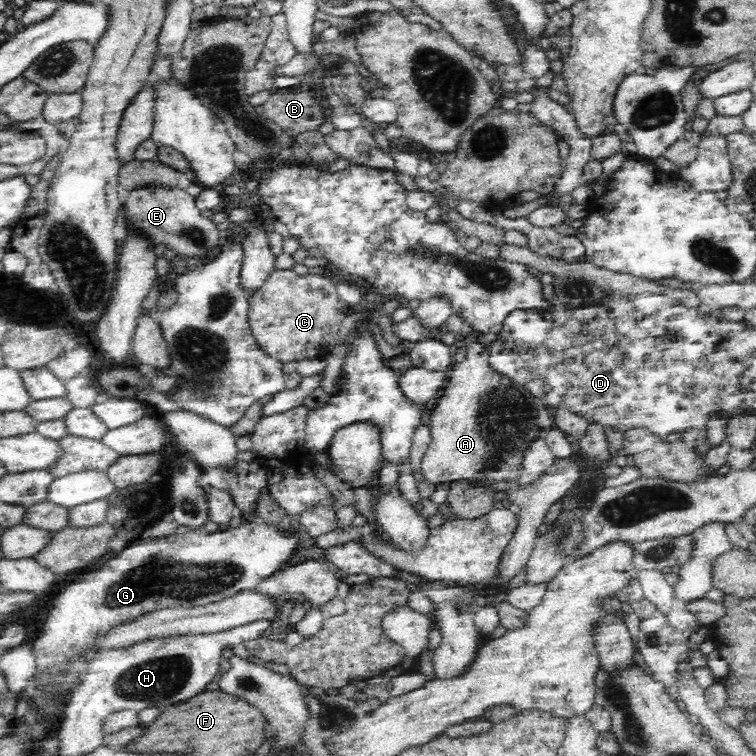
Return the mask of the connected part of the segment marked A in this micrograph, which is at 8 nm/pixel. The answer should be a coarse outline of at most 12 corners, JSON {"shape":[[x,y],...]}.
{"shape":[[479,338],[429,418],[424,480],[515,482],[551,409]]}

